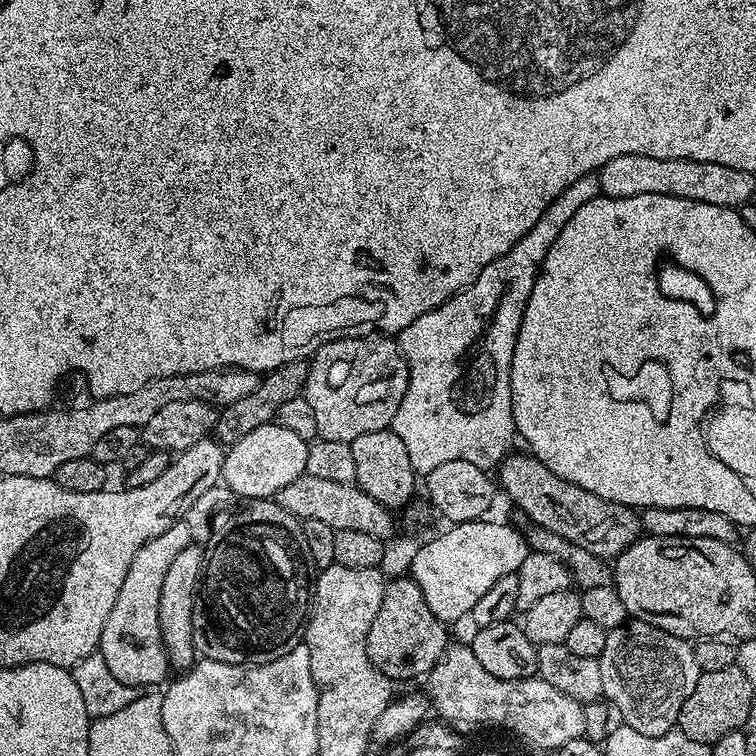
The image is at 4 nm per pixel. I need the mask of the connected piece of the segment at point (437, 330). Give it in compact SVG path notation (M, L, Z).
M593 174L578 178L534 222L534 226L506 254L502 254L494 262L490 262L478 274L478 278L468 288L463 288L442 306L422 314L410 326L406 326L398 334L400 352L408 364L408 389L402 398L402 406L398 406L398 414L392 419L392 431L402 438L406 451L410 454L410 466L418 474L426 474L434 470L434 466L442 466L442 462L474 462L474 466L492 470L499 465L513 447L512 436L517 435L514 414L512 413L512 395L510 394L510 366L514 358L514 342L518 338L518 330L522 326L522 314L526 310L526 302L530 298L530 290L534 290L536 276L540 273L542 262L554 246L554 238L562 234L562 226L586 206L595 196L601 195L600 177Z

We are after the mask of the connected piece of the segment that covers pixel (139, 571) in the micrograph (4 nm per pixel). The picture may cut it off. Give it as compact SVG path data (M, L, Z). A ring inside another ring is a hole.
M183 519L170 526L170 530L162 530L158 538L150 538L150 542L146 542L146 546L142 546L142 550L134 554L134 562L130 562L130 570L126 570L122 590L118 590L114 610L110 610L106 626L102 626L102 638L98 649L102 658L106 658L106 666L110 666L110 674L114 674L118 682L126 682L135 688L148 690L153 686L163 685L169 679L168 650L162 642L158 622L158 600L170 562L174 562L176 555L181 550L186 550L186 546L191 543L193 539L190 526Z

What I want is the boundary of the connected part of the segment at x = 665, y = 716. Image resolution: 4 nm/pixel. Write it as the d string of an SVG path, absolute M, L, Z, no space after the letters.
M629 619L609 631L606 646L598 659L602 670L603 699L615 709L618 716L621 716L619 719L623 723L638 730L638 734L647 736L664 736L677 727L682 702L690 698L690 690L694 690L701 674L699 662L695 658L695 650L689 641L678 638L666 630L658 630L658 626Z

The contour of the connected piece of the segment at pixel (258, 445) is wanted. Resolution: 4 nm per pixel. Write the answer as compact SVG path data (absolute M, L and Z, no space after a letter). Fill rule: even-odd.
M275 422L258 426L258 430L246 434L246 438L238 438L225 451L223 483L237 497L248 496L244 498L252 502L275 498L282 486L290 486L294 478L305 475L308 445L309 441Z

